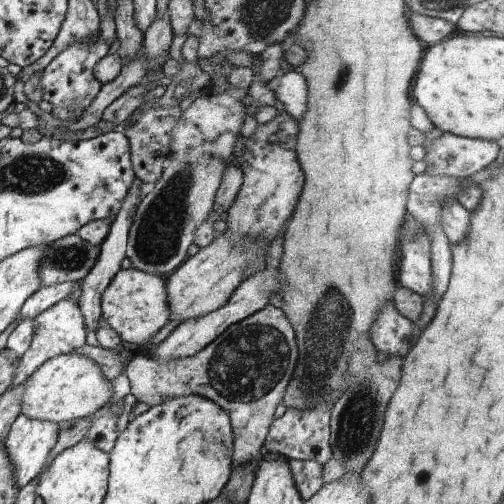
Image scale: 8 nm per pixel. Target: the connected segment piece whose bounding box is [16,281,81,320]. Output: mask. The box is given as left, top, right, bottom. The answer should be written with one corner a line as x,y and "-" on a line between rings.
72,281
40,287
24,302
22,308
20,308
20,314
16,316
16,320
18,318
36,318
36,316
42,314
47,308
50,308
51,305
71,296
72,292
74,292
74,288
80,286
80,284
81,282

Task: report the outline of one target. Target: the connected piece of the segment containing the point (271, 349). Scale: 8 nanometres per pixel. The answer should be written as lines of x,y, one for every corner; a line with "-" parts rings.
268,304
256,314
230,326
214,342
192,356
157,362
135,351
124,373
131,384
130,394
137,398
137,402
145,402
151,407
188,394
204,396
216,402
229,414
232,422
234,469
264,458
260,450
275,420
274,411
283,402
297,360
296,332
290,320
282,309

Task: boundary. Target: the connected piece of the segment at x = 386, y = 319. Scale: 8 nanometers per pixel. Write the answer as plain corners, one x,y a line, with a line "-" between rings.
391,301
386,304
370,328
370,339
384,358
404,358
420,338
416,323
398,312

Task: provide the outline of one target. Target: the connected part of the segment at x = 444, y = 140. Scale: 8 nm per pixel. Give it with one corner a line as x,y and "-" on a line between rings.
443,133
426,150
426,176
468,178
487,167
498,154
498,144

